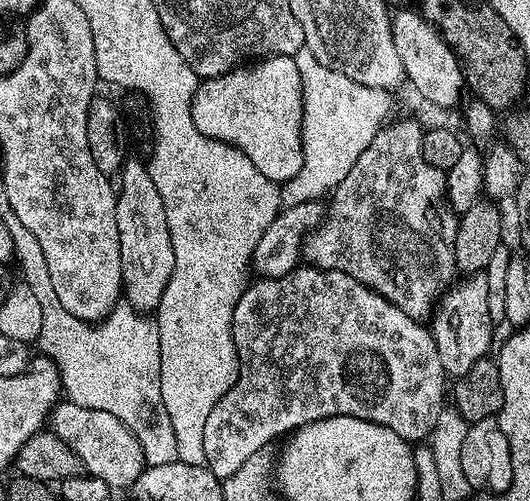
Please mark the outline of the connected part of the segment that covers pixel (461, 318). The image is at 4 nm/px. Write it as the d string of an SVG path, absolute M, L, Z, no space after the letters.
M484 271L452 283L430 317L431 337L448 377L463 376L490 353L487 351L491 348L491 284Z

